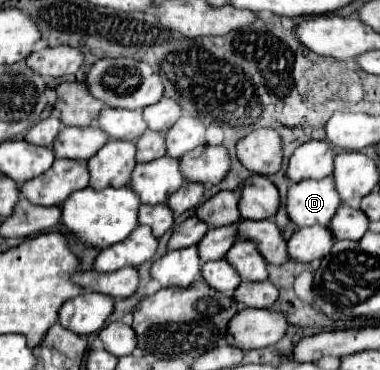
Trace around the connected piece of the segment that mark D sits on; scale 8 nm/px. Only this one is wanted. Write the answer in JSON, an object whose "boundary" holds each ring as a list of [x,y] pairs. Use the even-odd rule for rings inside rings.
{"boundary":[[[334,177],[304,179],[292,183],[286,197],[288,217],[298,225],[328,225],[342,205],[340,195],[334,187]]]}

